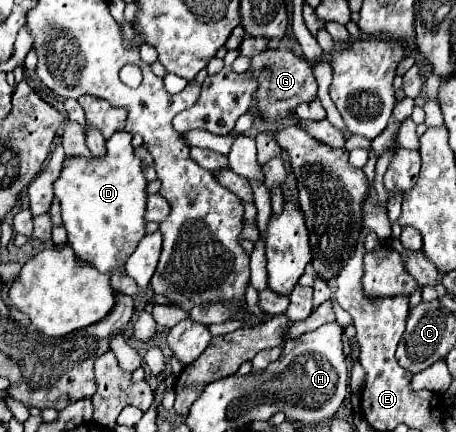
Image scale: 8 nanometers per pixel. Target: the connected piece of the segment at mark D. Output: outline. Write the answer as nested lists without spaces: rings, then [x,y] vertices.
[[[120,131],[106,141],[108,155],[104,159],[66,159],[64,171],[54,183],[54,193],[62,205],[62,221],[68,231],[68,245],[82,261],[94,265],[100,273],[110,271],[114,291],[132,297],[136,295],[138,285],[128,275],[120,275],[116,267],[126,263],[130,253],[134,253],[140,239],[146,235],[144,209],[148,195],[144,191],[146,179],[142,165],[134,157],[130,141],[132,135]]]

